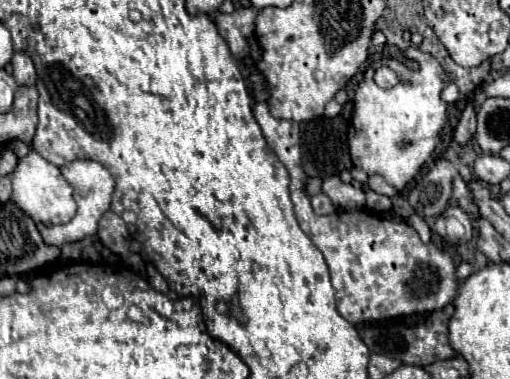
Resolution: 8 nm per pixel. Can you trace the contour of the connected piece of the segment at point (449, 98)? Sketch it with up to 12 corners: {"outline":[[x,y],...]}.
{"outline":[[449,77],[441,97],[447,105],[459,101],[459,89]]}

